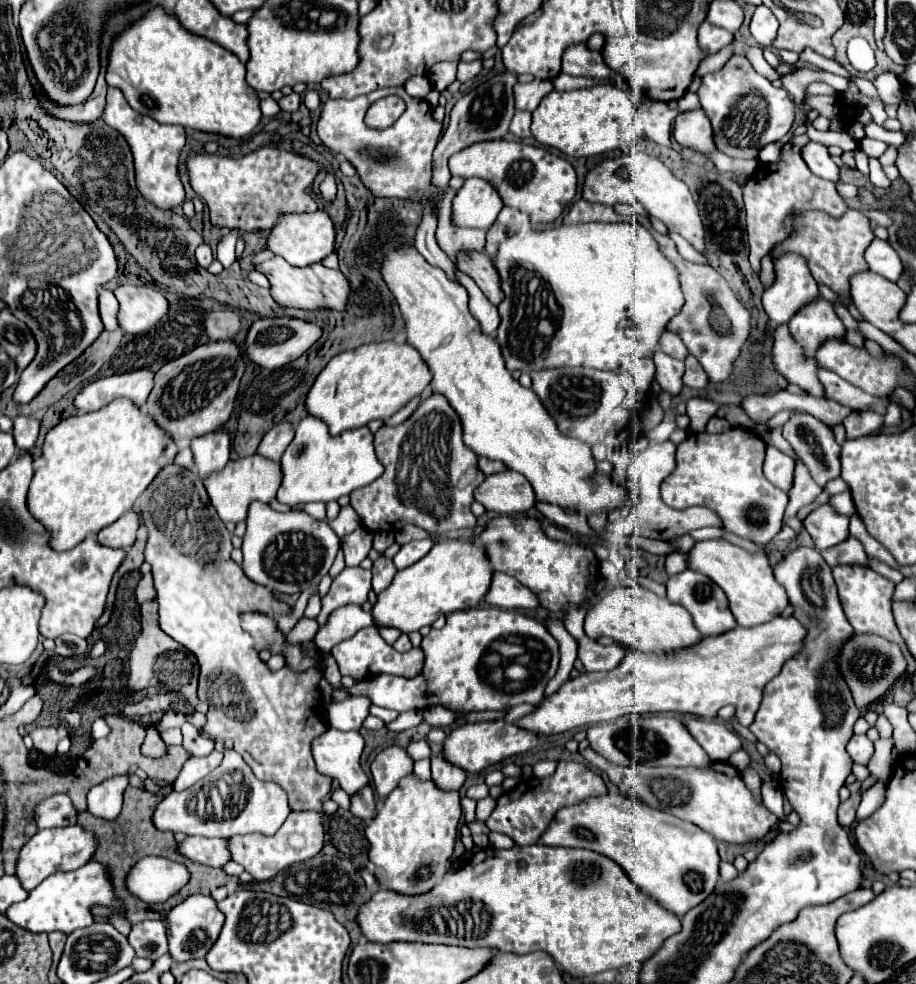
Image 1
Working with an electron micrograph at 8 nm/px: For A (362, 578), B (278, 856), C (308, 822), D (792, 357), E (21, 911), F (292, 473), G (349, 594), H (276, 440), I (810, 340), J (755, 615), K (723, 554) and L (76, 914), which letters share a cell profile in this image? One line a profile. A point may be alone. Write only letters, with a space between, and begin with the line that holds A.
A G
B C
D
E L
F
H
I
J K

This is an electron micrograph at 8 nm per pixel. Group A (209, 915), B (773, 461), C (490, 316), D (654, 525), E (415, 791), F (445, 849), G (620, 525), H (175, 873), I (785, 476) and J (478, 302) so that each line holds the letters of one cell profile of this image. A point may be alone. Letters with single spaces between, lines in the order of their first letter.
A
B I
C J
D G
E F
H

